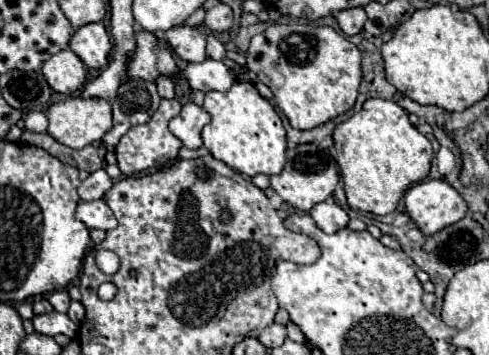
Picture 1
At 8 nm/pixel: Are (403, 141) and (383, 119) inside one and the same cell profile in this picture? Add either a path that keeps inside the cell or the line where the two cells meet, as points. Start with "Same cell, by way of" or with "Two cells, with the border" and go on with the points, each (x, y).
Same cell, by way of (392, 132)

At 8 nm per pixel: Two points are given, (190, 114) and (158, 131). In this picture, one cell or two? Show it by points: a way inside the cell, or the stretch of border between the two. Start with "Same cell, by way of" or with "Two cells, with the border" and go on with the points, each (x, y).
Two cells, with the border (182, 106), (181, 112), (169, 121), (168, 126), (171, 133), (177, 139), (180, 139), (184, 146)

